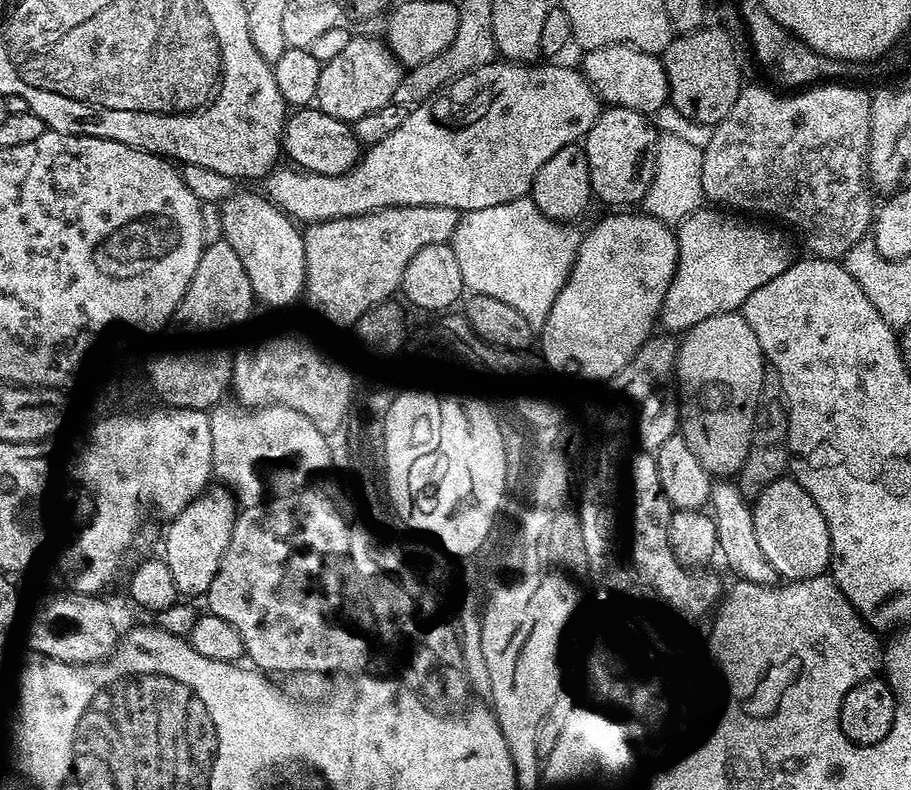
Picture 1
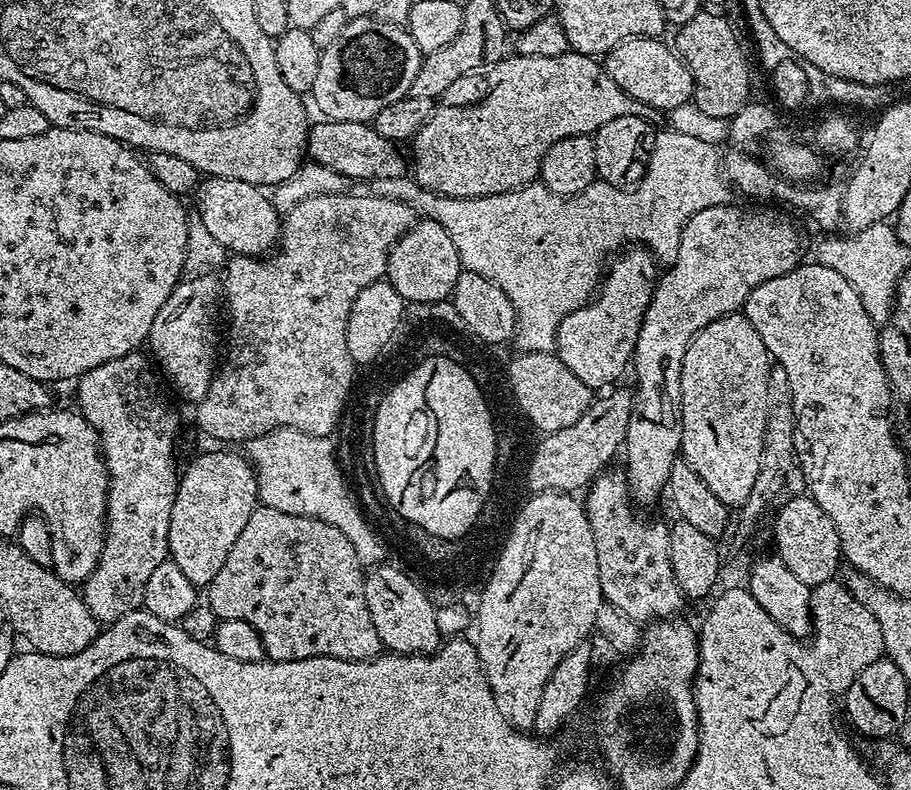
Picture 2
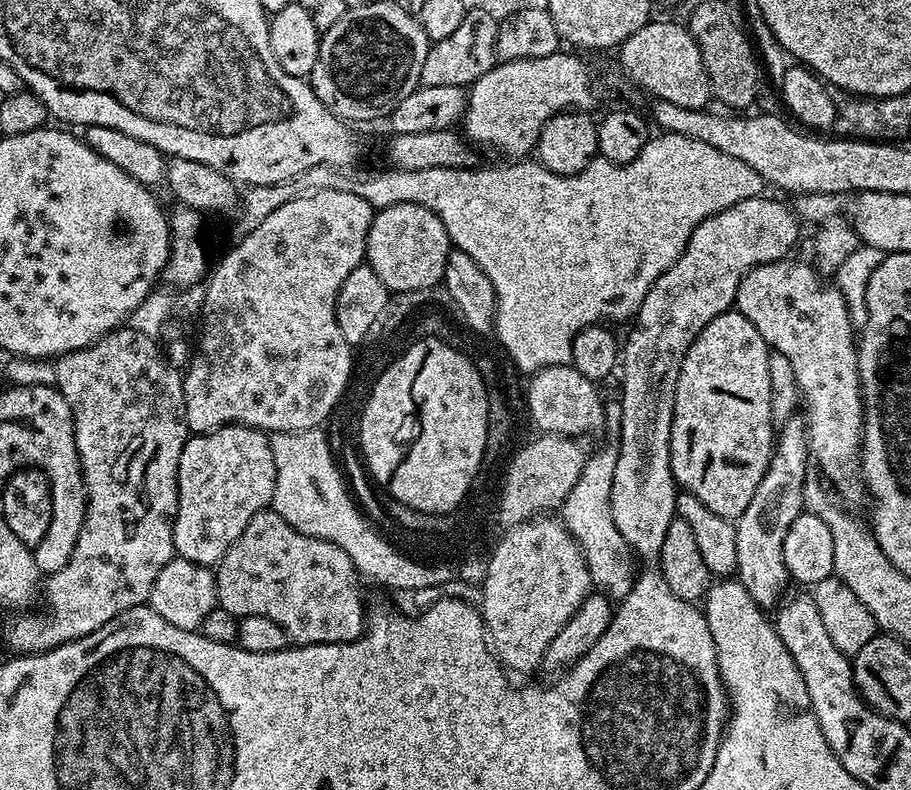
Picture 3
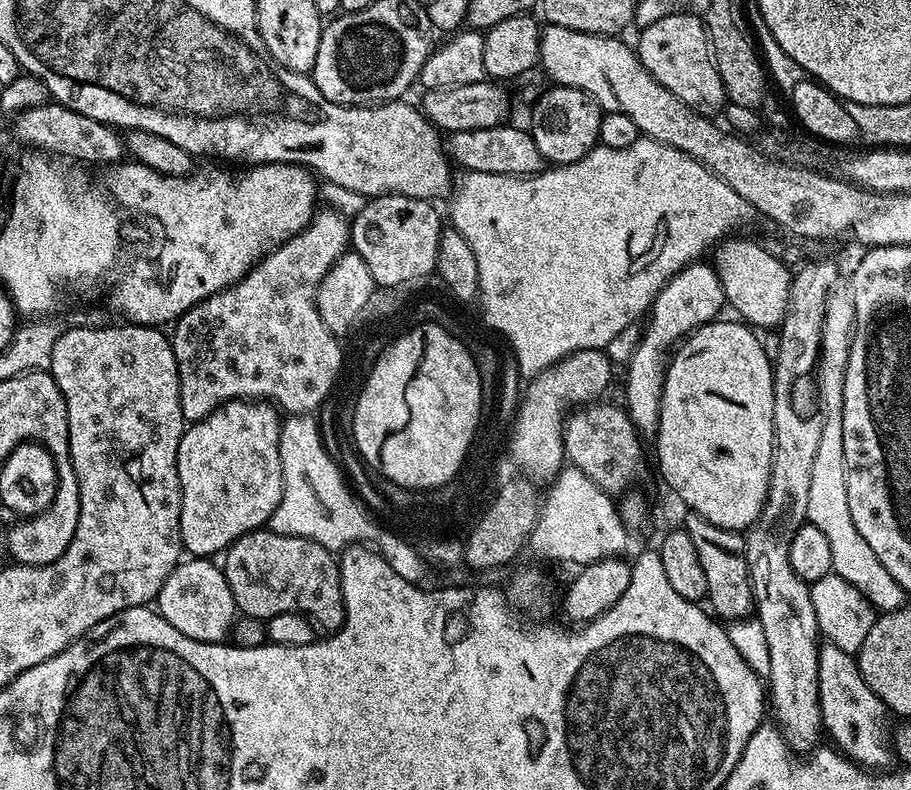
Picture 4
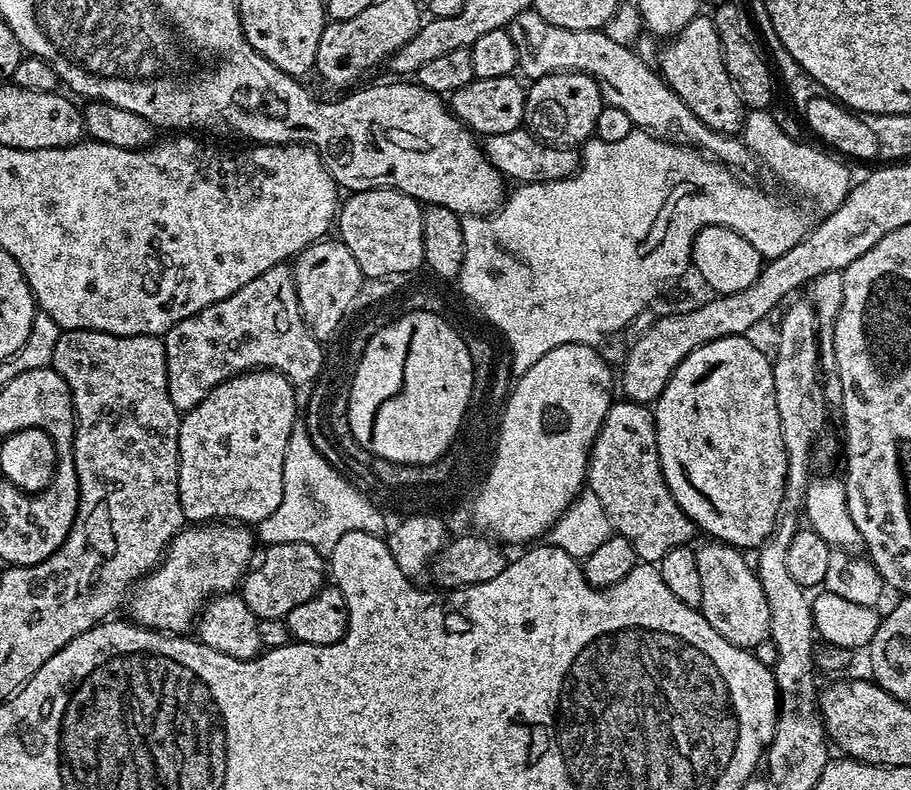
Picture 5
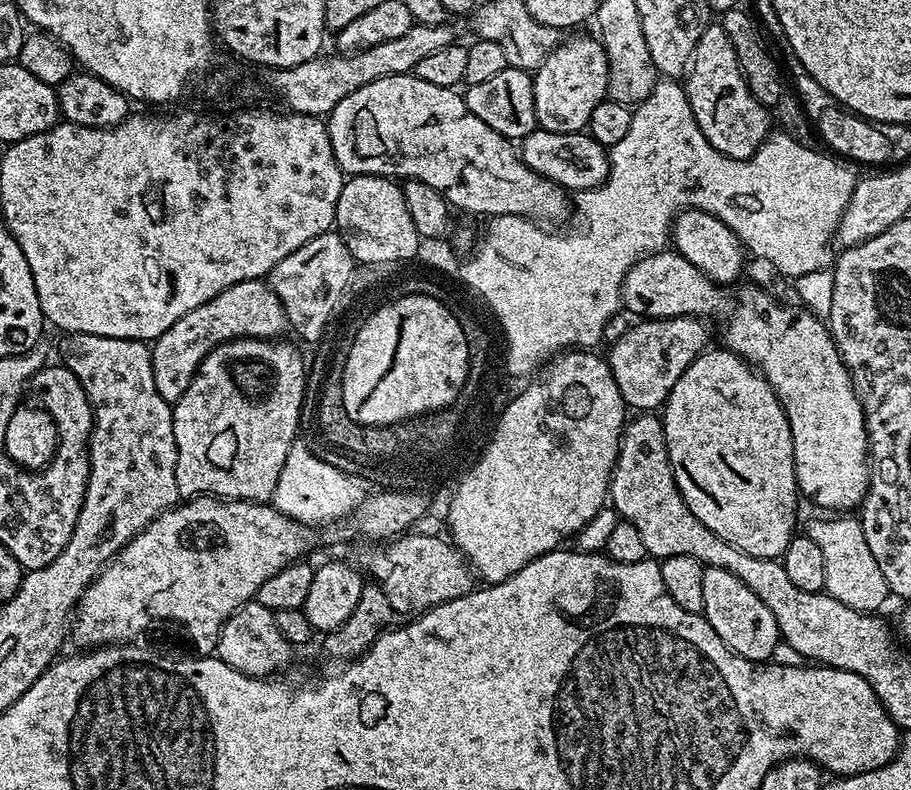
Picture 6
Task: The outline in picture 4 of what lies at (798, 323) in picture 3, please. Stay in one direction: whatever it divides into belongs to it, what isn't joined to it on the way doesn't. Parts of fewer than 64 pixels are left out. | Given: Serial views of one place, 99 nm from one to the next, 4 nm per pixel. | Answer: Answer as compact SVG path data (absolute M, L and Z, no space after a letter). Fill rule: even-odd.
M725 238L715 245L714 267L722 282L727 307L737 312L741 321L760 330L772 330L788 313L793 273L772 252L752 240ZM740 315L740 316L739 316ZM757 324L757 325L756 325ZM760 327L760 328L759 328Z

